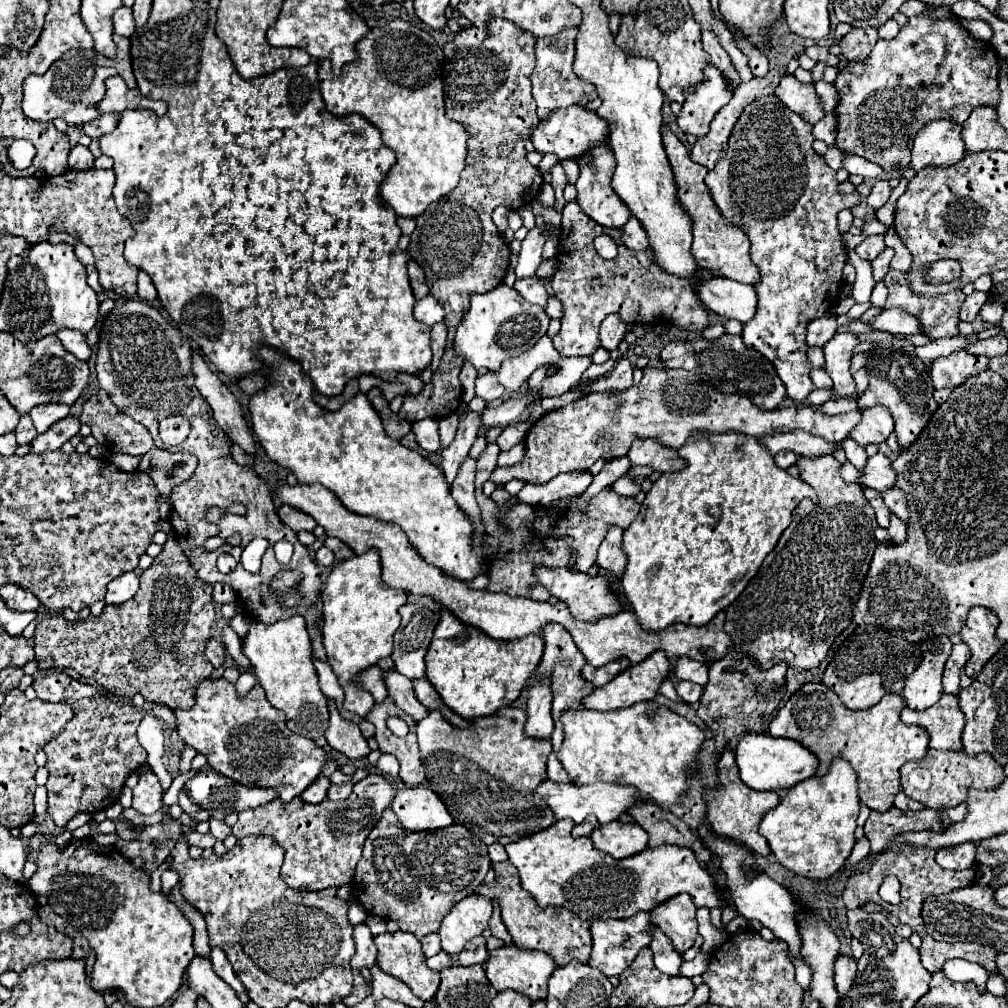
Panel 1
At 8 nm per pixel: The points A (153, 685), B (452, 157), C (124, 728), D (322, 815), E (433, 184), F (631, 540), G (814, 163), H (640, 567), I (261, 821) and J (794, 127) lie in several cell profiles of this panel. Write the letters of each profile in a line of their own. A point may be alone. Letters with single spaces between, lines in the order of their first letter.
A
B E
C
D I
F H
G J

